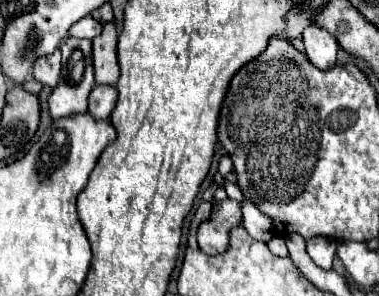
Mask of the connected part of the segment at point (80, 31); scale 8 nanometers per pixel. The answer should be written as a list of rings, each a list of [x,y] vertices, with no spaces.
[[[84,16],[82,20],[78,20],[72,28],[70,28],[70,36],[76,36],[76,38],[94,38],[102,32],[102,22],[94,20],[92,16]]]

